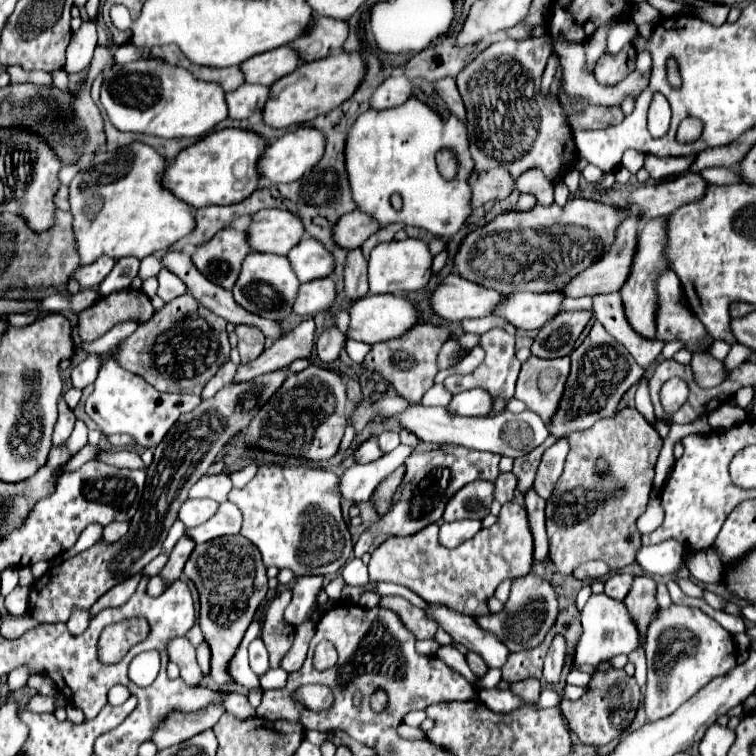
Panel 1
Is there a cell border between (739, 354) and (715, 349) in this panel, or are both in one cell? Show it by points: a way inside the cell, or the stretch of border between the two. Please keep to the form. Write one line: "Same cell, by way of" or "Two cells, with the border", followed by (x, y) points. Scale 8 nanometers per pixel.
Two cells, with the border (724, 361), (727, 358), (727, 355), (729, 354), (729, 351), (731, 350), (732, 346)

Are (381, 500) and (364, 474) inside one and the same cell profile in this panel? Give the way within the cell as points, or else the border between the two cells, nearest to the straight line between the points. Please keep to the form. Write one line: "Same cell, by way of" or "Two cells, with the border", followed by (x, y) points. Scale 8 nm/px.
Two cells, with the border (371, 499), (373, 493), (377, 490), (377, 487), (381, 484), (381, 481), (384, 481), (391, 473), (394, 473), (400, 466), (404, 466)

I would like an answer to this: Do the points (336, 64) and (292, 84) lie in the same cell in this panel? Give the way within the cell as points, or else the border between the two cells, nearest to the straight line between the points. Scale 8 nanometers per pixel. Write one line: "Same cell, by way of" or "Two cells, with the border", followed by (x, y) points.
Same cell, by way of (313, 78)

